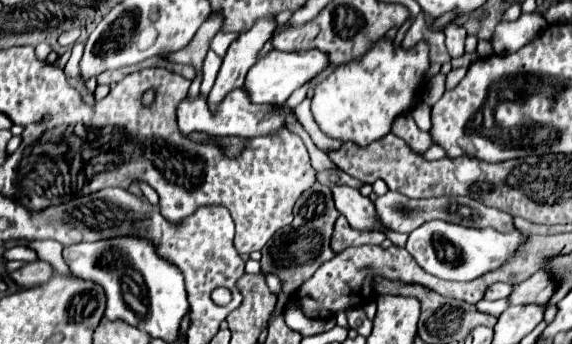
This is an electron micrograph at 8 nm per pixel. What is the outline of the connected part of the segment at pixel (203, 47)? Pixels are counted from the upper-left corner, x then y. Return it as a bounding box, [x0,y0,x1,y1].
[168,17,220,99]

